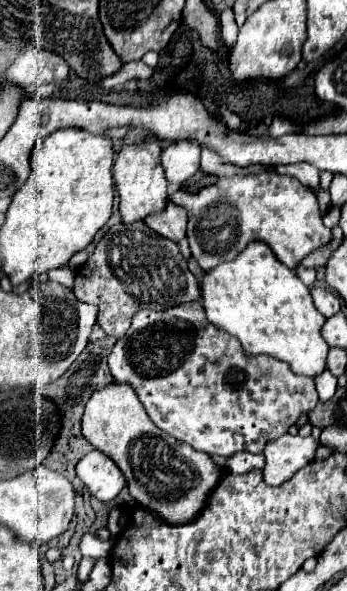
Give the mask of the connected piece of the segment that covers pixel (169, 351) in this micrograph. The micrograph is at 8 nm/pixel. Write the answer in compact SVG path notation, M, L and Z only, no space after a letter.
M188 302L164 312L140 310L132 318L128 332L116 342L108 356L108 366L116 382L134 388L148 416L160 430L210 456L262 452L268 442L284 436L302 414L308 414L318 404L312 378L294 374L286 362L278 362L276 358L246 354L238 338L206 322L202 302Z

